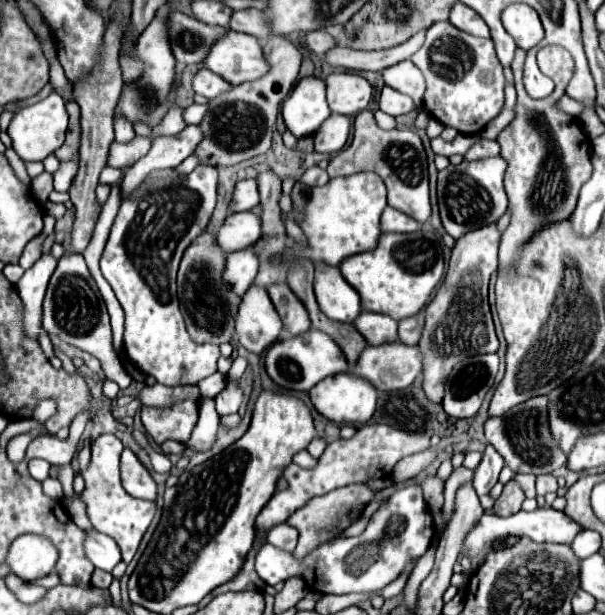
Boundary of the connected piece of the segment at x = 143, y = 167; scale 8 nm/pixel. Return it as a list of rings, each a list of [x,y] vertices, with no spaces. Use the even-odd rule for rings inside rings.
[[[193,103],[191,107],[187,107],[185,113],[183,113],[183,121],[185,121],[189,127],[185,127],[185,129],[183,129],[181,133],[177,133],[177,135],[155,135],[151,128],[143,123],[134,125],[134,130],[137,135],[145,135],[145,137],[151,139],[151,151],[149,151],[145,157],[141,157],[135,165],[131,165],[129,171],[125,173],[125,179],[123,179],[123,183],[121,183],[121,195],[123,195],[123,199],[129,197],[129,195],[145,181],[145,177],[147,177],[151,171],[173,169],[173,167],[177,167],[183,159],[187,159],[187,157],[193,153],[193,149],[195,149],[197,143],[201,141],[201,129],[197,127],[197,121],[203,119],[205,111],[207,111],[205,105],[195,105],[195,103]]]

